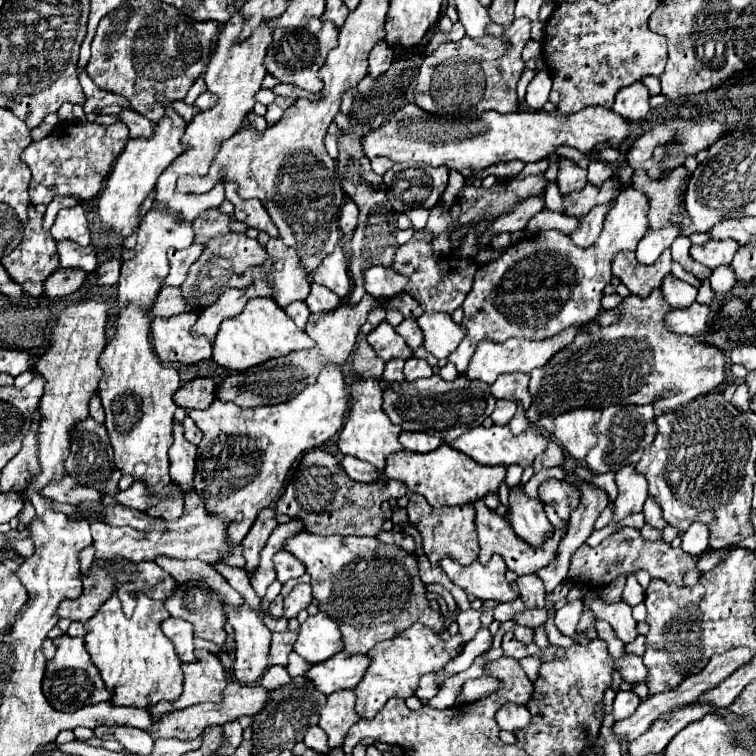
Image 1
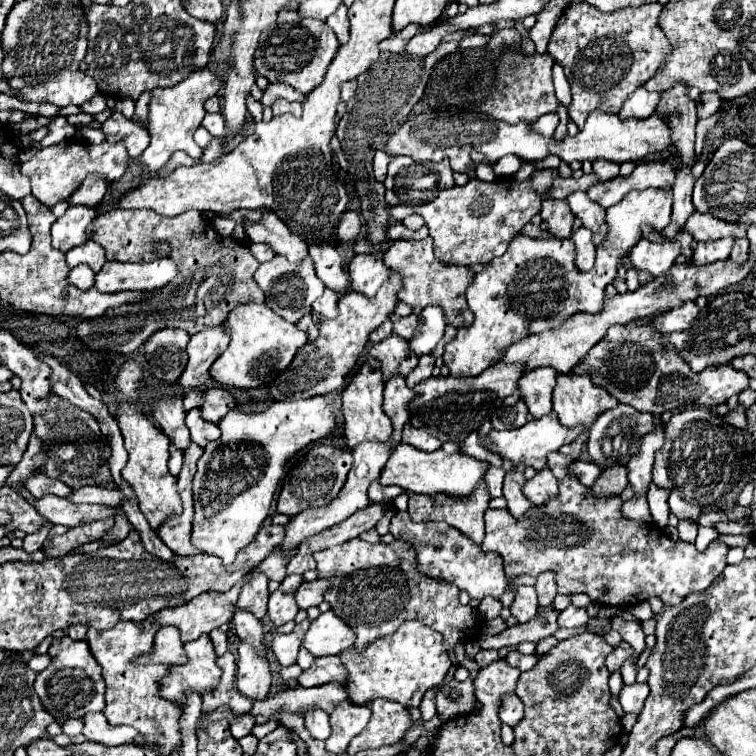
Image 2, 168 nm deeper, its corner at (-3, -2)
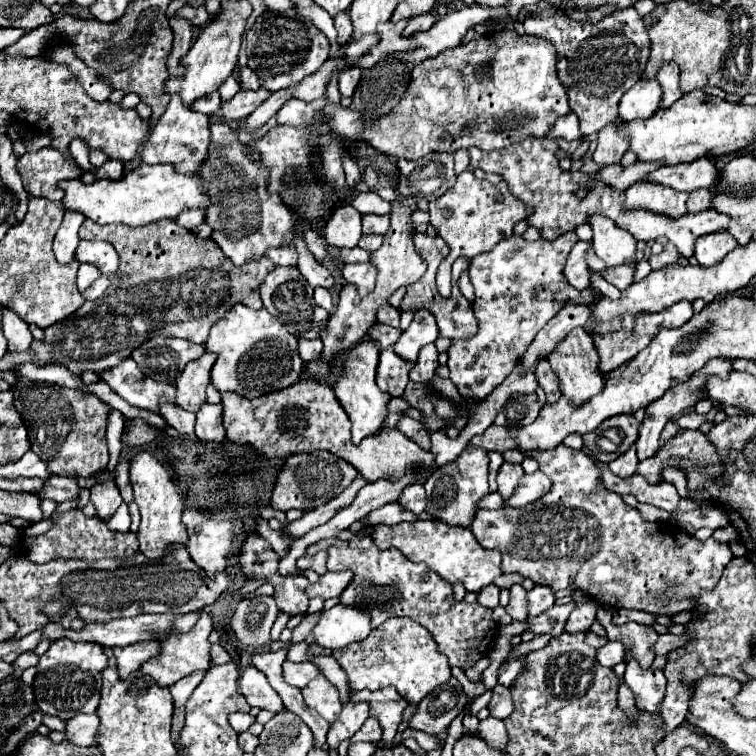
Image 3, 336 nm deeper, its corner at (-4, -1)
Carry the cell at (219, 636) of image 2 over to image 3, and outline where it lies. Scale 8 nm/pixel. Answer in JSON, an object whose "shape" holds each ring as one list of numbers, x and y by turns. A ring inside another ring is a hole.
{"shape":[[215,643,215,645,211,647,211,665,215,667,215,665,223,665,223,663,227,663,227,661,231,661,229,653,227,653,219,643]]}

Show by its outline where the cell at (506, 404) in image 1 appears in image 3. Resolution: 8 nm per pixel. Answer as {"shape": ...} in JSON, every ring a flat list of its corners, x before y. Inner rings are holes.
{"shape":[[513,395,497,413,495,425,503,425,509,429,517,429,523,425,529,425,537,419,541,411,541,405,537,401,537,395]]}

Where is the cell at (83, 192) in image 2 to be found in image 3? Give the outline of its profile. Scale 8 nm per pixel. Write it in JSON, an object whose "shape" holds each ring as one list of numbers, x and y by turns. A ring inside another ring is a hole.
{"shape":[[107,159,107,163,97,169,97,179,107,179,107,177,109,179,123,177,123,163,115,159]]}

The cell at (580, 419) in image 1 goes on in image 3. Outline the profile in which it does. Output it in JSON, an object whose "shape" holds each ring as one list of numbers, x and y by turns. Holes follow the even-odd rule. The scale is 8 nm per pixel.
{"shape":[[579,327,579,329,573,329,563,341,559,341,559,345,551,351,551,357,547,357,547,361,551,363,551,369,553,373,559,377,561,381,561,393,565,397,571,399,573,405,581,405,585,401,589,401,593,395,601,393,603,391,603,383,605,383,605,377,599,373,597,365,599,365,599,357,595,353,595,347,593,347,593,341,591,341,591,335]]}

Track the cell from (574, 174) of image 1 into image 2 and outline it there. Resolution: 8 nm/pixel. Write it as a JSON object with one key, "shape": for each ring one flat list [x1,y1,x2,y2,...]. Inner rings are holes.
{"shape":[[582,190,570,194,566,200,570,204,572,214,576,218,580,218,582,224,594,232,594,244,600,246,600,242,602,242,602,238,606,234,606,222,604,222,606,210,602,210,602,206,598,206,596,202,592,202,586,196,586,192,582,192]]}

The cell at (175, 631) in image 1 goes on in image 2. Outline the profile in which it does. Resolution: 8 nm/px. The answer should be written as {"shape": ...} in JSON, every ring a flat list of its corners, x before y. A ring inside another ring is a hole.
{"shape":[[162,626,156,632,154,638,156,652,150,658,138,658,138,664,144,662,154,662,154,664,186,664,186,652,184,652,184,642,180,638,180,630,176,626]]}

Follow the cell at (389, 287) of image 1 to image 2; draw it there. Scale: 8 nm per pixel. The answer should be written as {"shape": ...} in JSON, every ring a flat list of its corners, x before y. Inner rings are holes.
{"shape":[[354,256,348,266,348,274,352,290,372,298,386,278,390,278,390,268,386,268,384,262,376,260,374,256]]}

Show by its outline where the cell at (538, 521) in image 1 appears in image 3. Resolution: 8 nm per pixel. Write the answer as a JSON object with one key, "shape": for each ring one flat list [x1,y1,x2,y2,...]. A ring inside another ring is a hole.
{"shape":[[503,463,497,473,497,485,503,499,509,499,517,487,517,481,523,477,523,467,515,463]]}

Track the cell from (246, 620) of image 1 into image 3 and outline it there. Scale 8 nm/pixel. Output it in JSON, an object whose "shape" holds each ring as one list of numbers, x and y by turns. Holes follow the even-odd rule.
{"shape":[[253,665,243,671,243,677,239,679,239,691,243,693,243,697,247,699,247,703,251,707,267,709,271,713,279,713,285,709,281,697,269,685,267,677,259,669,255,669]]}

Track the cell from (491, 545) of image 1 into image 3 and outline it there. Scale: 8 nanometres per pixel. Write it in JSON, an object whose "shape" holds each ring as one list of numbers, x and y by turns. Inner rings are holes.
{"shape":[[557,445,553,451,525,453,525,457,539,463,539,471,543,471,553,483,551,491,539,501,521,509,481,509,475,513,475,521,471,523,471,531,481,547,501,551,503,573,519,573,523,579,547,585,553,591,581,589,603,607,623,607,673,617,677,613,691,611,697,605,699,593,703,589,711,591,721,579,725,565,733,559,727,543,719,543,713,537,703,543,677,525,645,521,637,509,623,503,621,495,605,489,605,485,599,481,601,469,583,451]]}

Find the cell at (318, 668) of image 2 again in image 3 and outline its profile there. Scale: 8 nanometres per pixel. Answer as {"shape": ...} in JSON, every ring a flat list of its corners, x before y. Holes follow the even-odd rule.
{"shape":[[283,663,283,679,293,687,305,687,313,677,319,675,319,669,313,663]]}

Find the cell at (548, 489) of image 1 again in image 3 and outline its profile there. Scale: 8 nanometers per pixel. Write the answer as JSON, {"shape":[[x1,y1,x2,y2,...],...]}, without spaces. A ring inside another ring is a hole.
{"shape":[[535,471,531,475,523,475,519,479,519,485,517,485,511,501,503,501,503,507,525,507,529,503,535,503,549,489,551,489,551,481,541,471]]}

